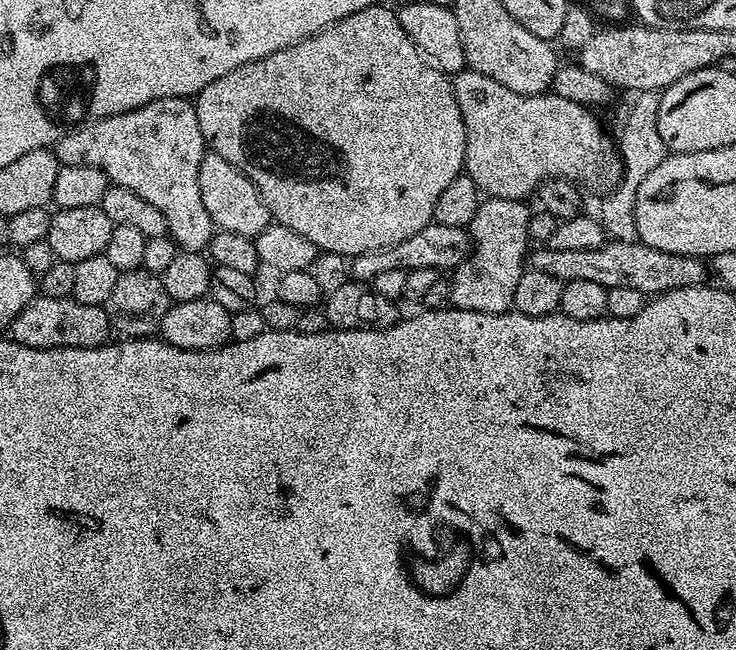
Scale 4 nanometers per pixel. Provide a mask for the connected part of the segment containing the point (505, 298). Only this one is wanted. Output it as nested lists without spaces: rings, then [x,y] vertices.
[[[481,199],[478,214],[474,214],[466,229],[470,237],[468,256],[450,276],[451,307],[482,314],[498,314],[512,308],[514,290],[526,270],[526,253],[530,248],[528,223],[532,212],[528,206],[522,200]]]

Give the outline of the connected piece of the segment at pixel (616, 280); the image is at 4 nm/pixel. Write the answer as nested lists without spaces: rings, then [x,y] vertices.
[[[609,239],[594,250],[554,250],[547,246],[540,246],[535,250],[536,253],[531,253],[530,264],[532,268],[542,270],[542,274],[551,274],[553,278],[564,282],[598,282],[606,289],[627,286],[629,290],[638,290],[648,298],[658,296],[662,292],[703,284],[710,272],[709,265],[701,257],[654,250],[654,246],[646,246],[640,243],[639,239]]]

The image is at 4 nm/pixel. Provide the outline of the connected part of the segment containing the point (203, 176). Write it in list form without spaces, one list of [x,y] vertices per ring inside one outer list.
[[[205,151],[202,166],[198,166],[198,190],[202,190],[206,214],[210,214],[213,225],[219,231],[254,238],[273,223],[270,210],[260,197],[254,182],[250,182],[244,172],[230,166],[230,162],[226,162],[226,158],[222,158],[217,152]]]

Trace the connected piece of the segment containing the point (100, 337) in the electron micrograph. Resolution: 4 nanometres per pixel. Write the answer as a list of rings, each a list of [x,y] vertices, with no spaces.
[[[37,295],[14,318],[10,325],[11,339],[22,346],[30,346],[38,350],[51,348],[97,348],[109,343],[108,332],[113,331],[106,310],[102,306],[86,306],[74,299],[59,300]]]

